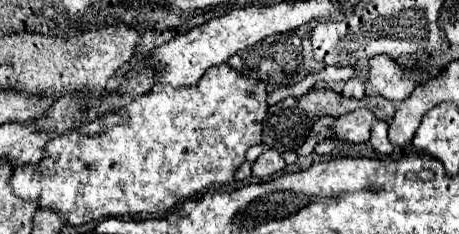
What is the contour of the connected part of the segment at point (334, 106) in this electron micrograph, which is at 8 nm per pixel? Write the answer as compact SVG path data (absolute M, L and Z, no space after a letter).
M313 88L309 90L305 96L301 98L285 98L281 102L277 102L275 106L271 106L267 110L267 116L265 116L265 124L263 124L263 144L285 154L289 150L297 150L305 138L309 136L313 124L323 118L323 116L335 116L339 118L341 114L347 114L351 110L357 110L357 108L371 108L373 112L377 112L377 116L381 120L387 120L391 122L393 114L395 114L395 102L389 102L389 100L381 100L381 98L373 98L373 100L345 100L341 94L329 90L329 88Z

